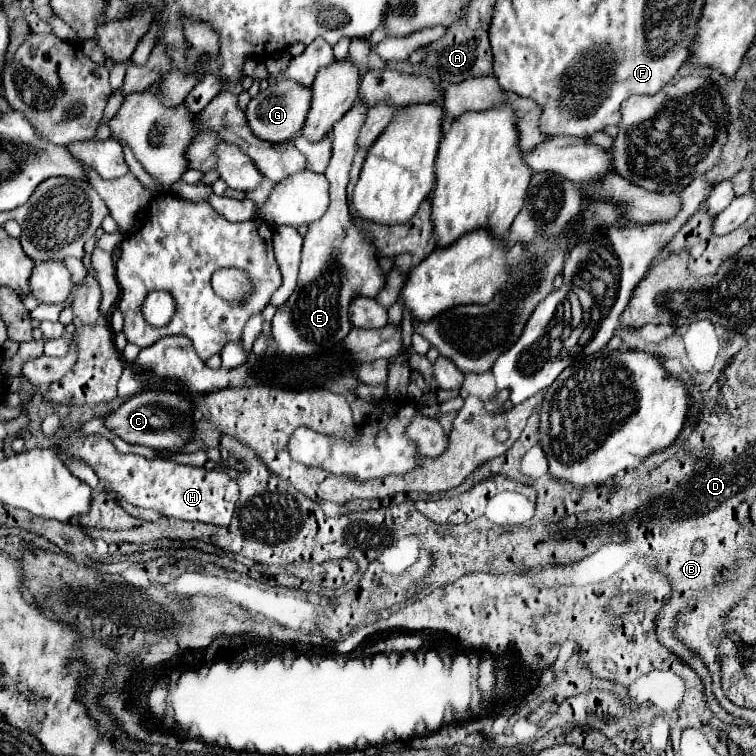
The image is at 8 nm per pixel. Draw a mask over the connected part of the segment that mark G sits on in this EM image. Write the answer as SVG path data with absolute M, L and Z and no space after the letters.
M288 50L276 52L276 56L266 58L266 70L268 70L268 76L272 76L272 84L262 94L252 98L246 108L246 118L248 118L250 130L258 138L262 138L266 142L274 142L274 144L288 142L290 138L300 134L300 128L304 126L308 108L312 102L312 88L304 88L302 84L296 84L294 80L288 80L284 76L284 68L288 68L290 60L292 60L292 56L288 54Z

